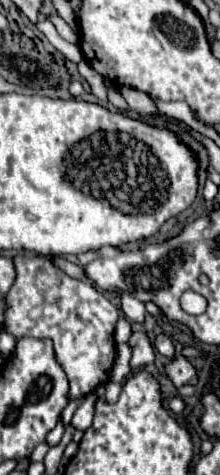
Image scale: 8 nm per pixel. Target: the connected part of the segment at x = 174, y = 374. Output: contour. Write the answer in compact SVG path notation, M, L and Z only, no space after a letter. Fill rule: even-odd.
M180 356L172 364L168 364L166 372L168 372L170 380L176 384L176 388L180 388L184 384L198 384L198 374L184 356Z

